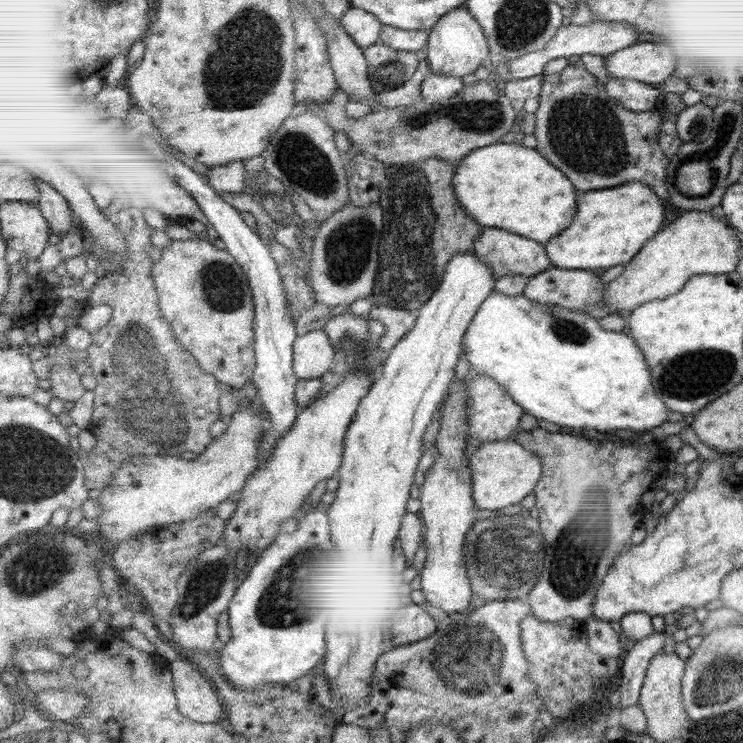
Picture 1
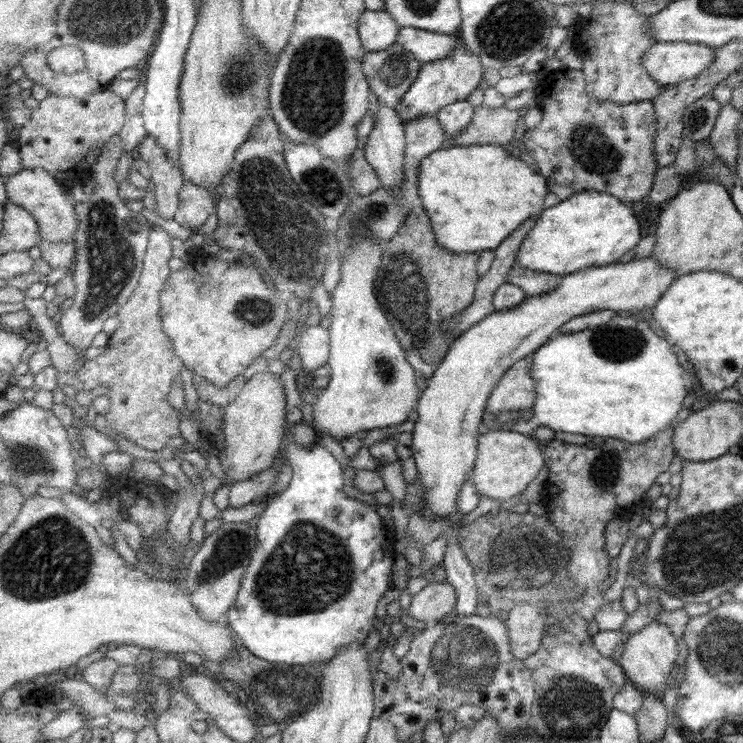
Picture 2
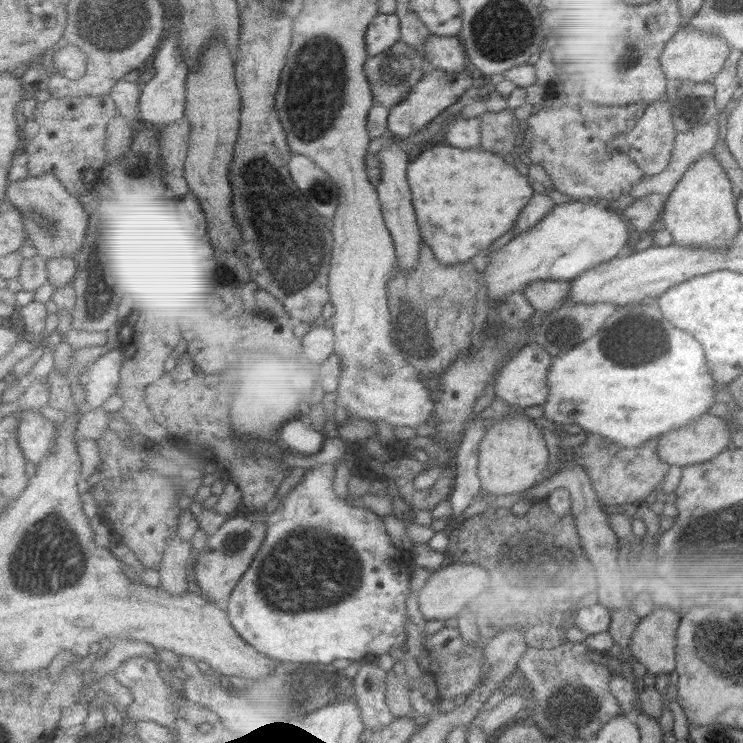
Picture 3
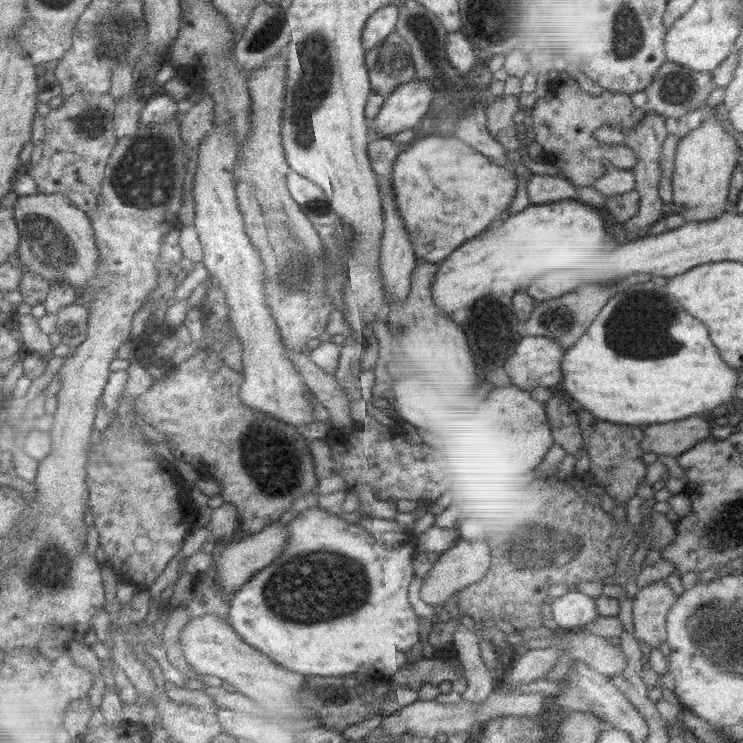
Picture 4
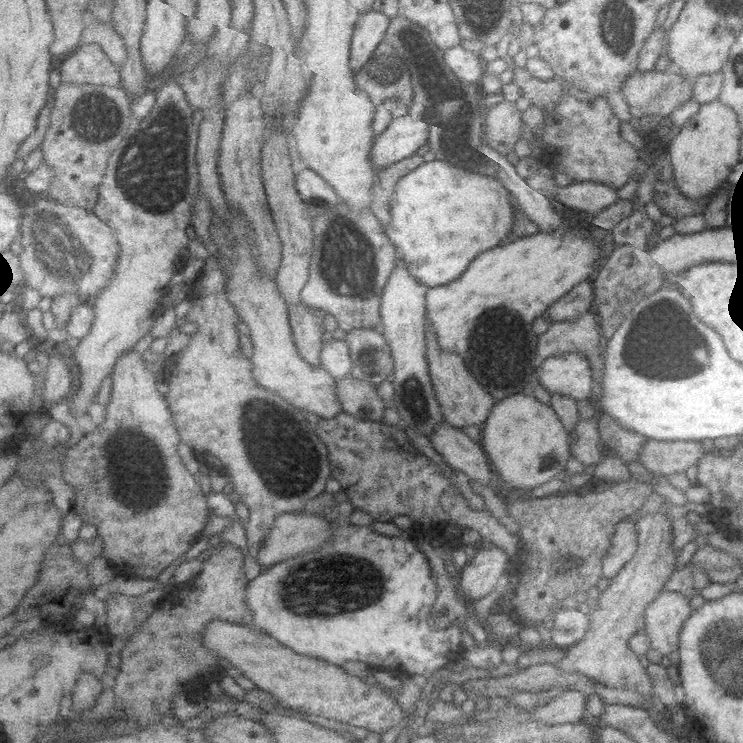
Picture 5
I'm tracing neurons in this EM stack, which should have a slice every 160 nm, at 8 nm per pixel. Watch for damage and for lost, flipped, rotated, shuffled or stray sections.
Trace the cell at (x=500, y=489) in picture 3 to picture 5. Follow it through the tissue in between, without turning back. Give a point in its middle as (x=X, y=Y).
(x=526, y=443)

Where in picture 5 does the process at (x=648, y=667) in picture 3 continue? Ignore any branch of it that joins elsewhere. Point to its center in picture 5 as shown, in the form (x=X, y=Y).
(x=664, y=617)

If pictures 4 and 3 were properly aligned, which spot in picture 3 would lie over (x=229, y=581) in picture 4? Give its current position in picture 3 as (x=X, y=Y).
(x=226, y=569)

